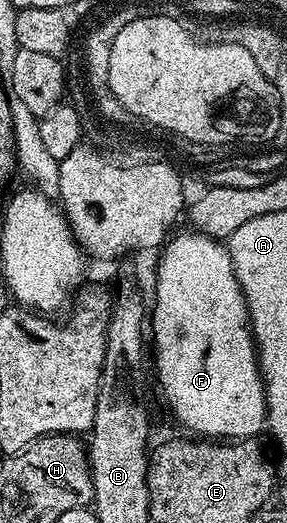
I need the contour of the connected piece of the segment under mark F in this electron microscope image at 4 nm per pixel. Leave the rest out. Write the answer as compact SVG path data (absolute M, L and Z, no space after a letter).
M198 232L176 233L162 247L157 258L155 271L155 284L153 287L153 304L155 310L149 314L149 334L155 337L155 374L159 377L159 390L171 409L171 414L188 430L191 436L210 440L251 440L251 437L260 429L264 429L267 420L267 393L263 390L263 376L259 372L259 360L255 339L251 333L251 320L247 312L247 302L243 298L243 291L239 288L239 282L235 279L235 269L231 267L231 256L226 245L220 244L216 239Z

